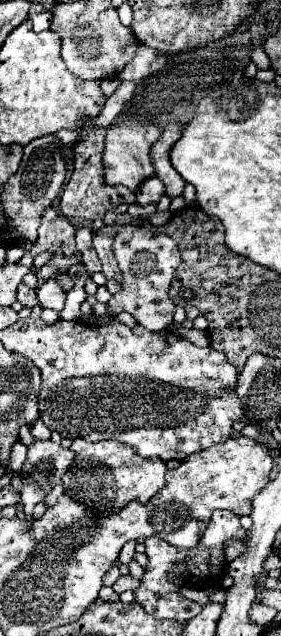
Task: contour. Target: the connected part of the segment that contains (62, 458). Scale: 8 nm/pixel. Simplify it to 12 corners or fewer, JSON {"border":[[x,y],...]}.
{"border":[[53,441],[29,445],[21,469],[25,515],[45,499],[73,451]]}

